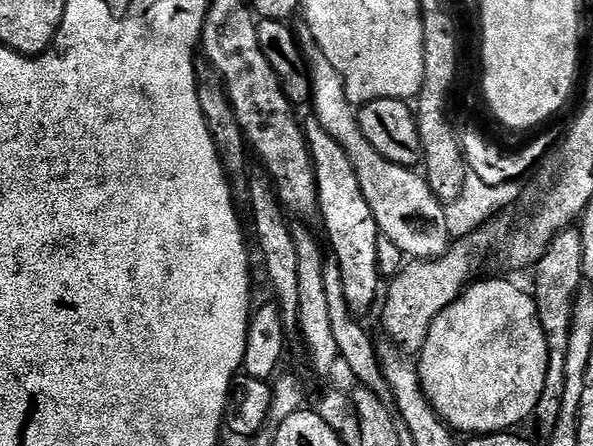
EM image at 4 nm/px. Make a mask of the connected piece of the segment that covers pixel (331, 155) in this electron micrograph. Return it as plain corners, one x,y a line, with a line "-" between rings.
305,120
302,128
308,139
312,165
316,168
316,186
320,199
318,215
320,219
324,219
331,256
336,257
341,264
343,290
346,291
349,311
354,315
368,313
376,301
376,296
378,301
382,293
382,281
380,285
382,234
374,219
374,211
370,211
370,203
366,203
362,195
362,186
358,183
358,175
354,175
354,163
350,163
350,155
342,151
340,144
328,134
327,129
319,121

